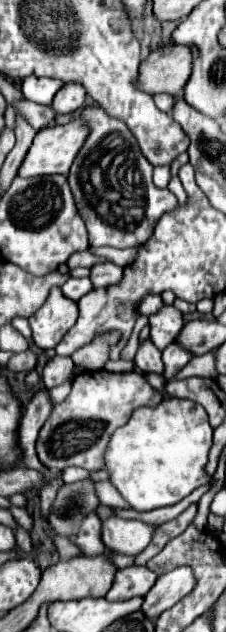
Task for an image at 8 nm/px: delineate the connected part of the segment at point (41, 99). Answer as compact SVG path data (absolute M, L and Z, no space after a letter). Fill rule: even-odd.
M28 76L24 82L22 82L22 94L24 94L24 100L32 100L36 104L42 104L42 106L48 106L52 104L52 98L54 94L62 88L62 82L60 80L50 80L50 78L36 78L36 76Z

